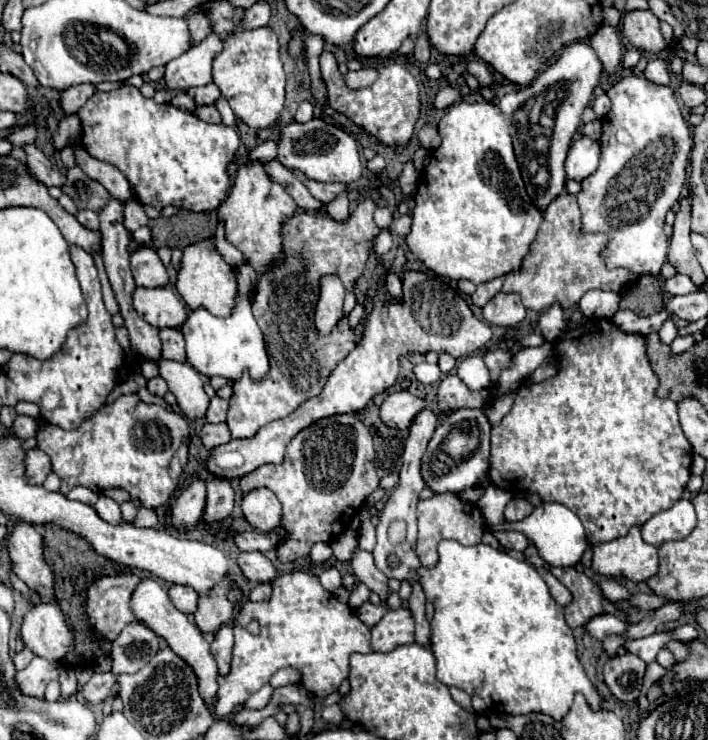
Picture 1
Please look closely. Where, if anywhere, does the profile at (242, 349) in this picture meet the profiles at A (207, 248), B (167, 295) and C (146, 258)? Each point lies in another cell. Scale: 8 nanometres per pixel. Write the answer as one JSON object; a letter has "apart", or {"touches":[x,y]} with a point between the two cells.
{"A":{"touches":[233,307]},"B":{"touches":[186,320]},"C":"apart"}

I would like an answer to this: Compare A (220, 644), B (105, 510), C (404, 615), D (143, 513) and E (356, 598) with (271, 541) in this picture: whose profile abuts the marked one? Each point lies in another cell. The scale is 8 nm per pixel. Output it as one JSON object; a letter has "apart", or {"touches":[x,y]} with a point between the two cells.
{"A":"apart","B":"apart","C":"apart","D":"apart","E":"apart"}

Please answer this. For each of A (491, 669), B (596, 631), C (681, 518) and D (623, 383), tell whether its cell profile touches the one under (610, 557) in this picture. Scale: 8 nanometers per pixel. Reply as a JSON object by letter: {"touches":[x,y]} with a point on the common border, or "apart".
{"A":"apart","B":"apart","C":{"touches":[645,540]},"D":{"touches":[611,540]}}

